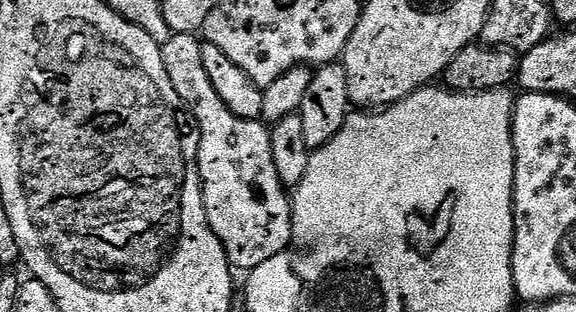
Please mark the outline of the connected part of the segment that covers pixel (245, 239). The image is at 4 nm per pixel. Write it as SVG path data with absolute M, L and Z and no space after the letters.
M177 32L171 35L169 42L165 42L161 47L163 61L165 62L165 74L169 74L169 82L173 82L173 90L177 90L177 94L187 103L187 108L191 111L191 115L194 116L199 127L197 162L199 163L199 177L203 183L203 205L207 215L207 224L213 230L213 234L217 234L221 246L227 251L227 260L231 263L232 269L239 270L239 268L244 268L244 270L250 270L261 266L261 262L269 262L269 258L277 258L277 254L281 254L286 248L291 247L291 231L293 230L291 206L293 200L289 195L288 189L283 187L281 178L277 174L277 166L273 162L270 127L262 119L246 120L245 118L237 118L237 114L233 114L233 110L229 110L229 106L225 106L225 102L221 102L221 97L217 95L217 90L213 90L213 82L209 82L209 74L205 74L205 65L201 62L201 40L198 35L190 32Z

